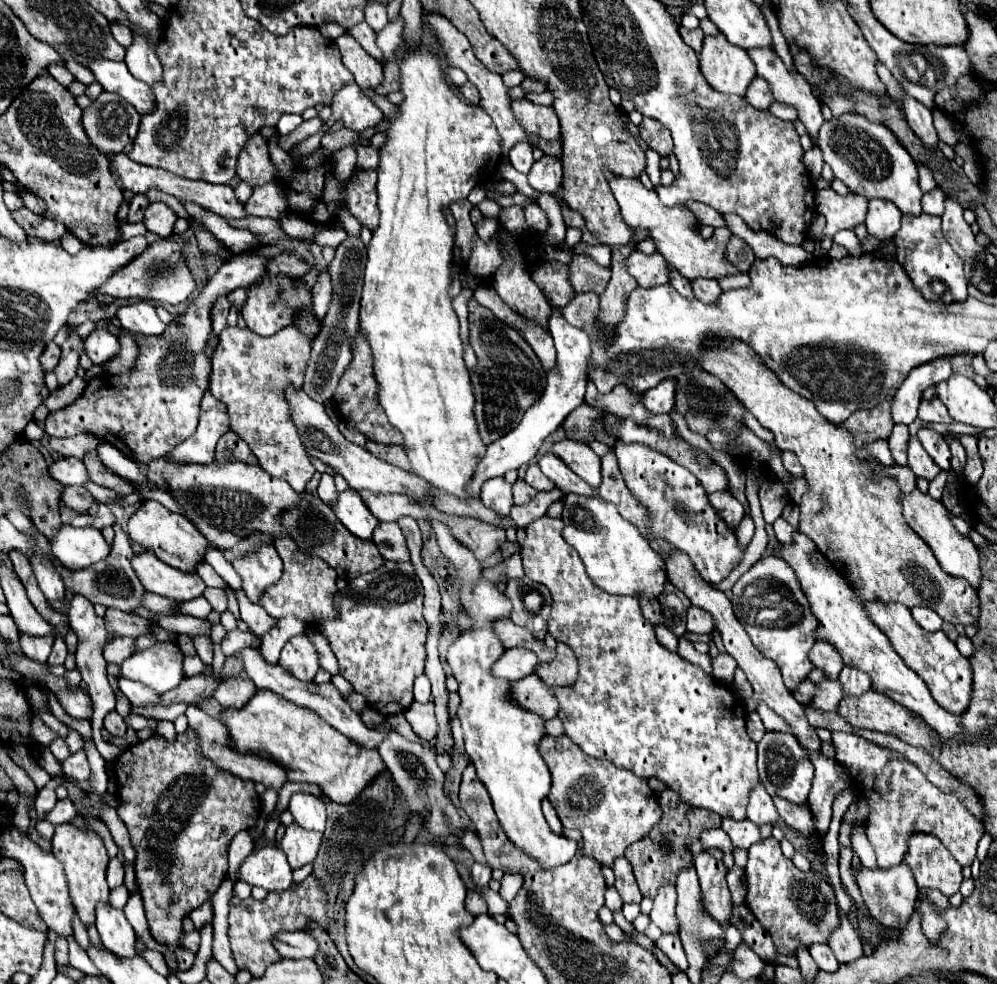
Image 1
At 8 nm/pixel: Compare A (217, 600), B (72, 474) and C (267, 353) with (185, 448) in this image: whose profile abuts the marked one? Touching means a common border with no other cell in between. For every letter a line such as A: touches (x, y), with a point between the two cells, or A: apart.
A: apart
B: apart
C: touches (224, 404)

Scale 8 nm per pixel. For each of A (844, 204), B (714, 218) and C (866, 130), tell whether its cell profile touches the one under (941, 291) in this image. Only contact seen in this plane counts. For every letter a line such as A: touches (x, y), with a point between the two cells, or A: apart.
A: apart
B: apart
C: touches (912, 214)

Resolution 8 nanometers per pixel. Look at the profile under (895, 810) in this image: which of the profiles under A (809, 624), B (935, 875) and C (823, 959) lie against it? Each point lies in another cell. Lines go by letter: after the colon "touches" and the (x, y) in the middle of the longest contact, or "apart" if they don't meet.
A: apart
B: touches (939, 841)
C: apart

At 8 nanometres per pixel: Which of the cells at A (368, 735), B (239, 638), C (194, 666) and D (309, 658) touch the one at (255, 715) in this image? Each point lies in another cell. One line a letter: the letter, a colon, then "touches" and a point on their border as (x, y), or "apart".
A: touches (320, 716)
B: apart
C: apart
D: apart

